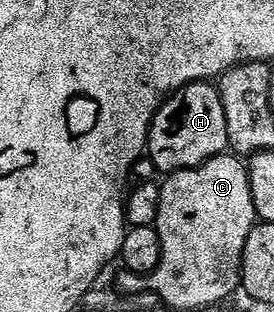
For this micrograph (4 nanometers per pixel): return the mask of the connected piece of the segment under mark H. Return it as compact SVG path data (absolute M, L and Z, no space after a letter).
M214 82L190 83L175 91L159 107L147 134L145 155L153 161L159 173L184 171L199 167L205 161L228 150L229 129L225 121L225 105Z

